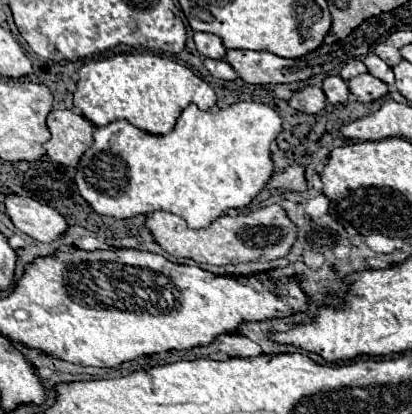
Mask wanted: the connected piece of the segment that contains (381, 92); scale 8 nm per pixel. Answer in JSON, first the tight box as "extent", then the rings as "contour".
{"extent":[347,74,387,102],"contour":[[[359,74],[351,80],[347,80],[347,84],[349,84],[349,92],[359,102],[373,102],[387,94],[387,84],[383,84],[379,78],[371,76],[371,74]]]}

